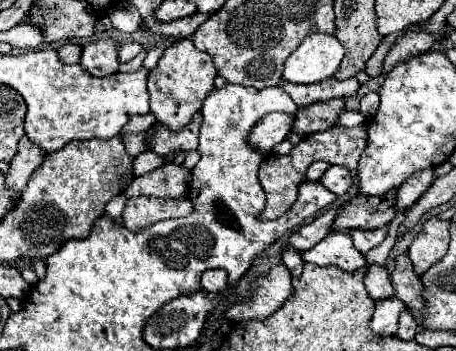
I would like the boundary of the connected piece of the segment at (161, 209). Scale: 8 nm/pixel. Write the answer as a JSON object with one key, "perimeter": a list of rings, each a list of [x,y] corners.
{"perimeter":[[[151,196],[129,198],[123,210],[123,224],[131,232],[139,232],[145,226],[151,226],[159,220],[189,216],[191,210],[193,210],[193,204],[187,196],[173,198],[173,200],[161,200],[161,198],[151,198]]]}

